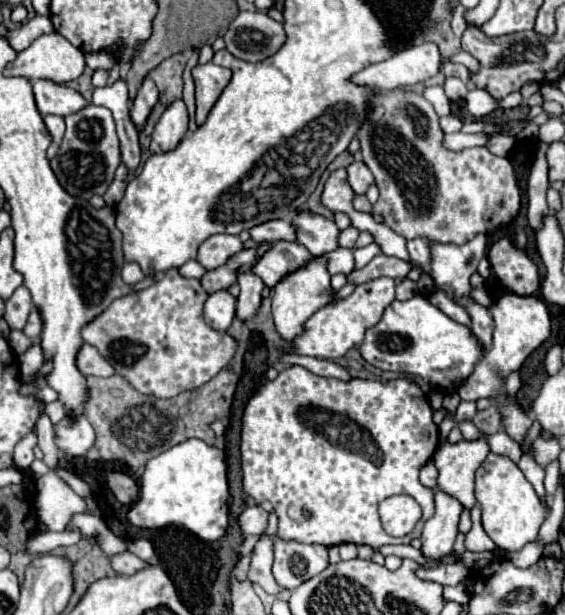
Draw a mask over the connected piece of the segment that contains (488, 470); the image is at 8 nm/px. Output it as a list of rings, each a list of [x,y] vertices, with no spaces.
[[[487,454],[475,474],[475,494],[483,510],[483,528],[489,538],[505,552],[517,552],[525,544],[535,542],[545,520],[545,508],[537,498],[531,482],[523,474],[515,474],[515,462],[505,456]]]

